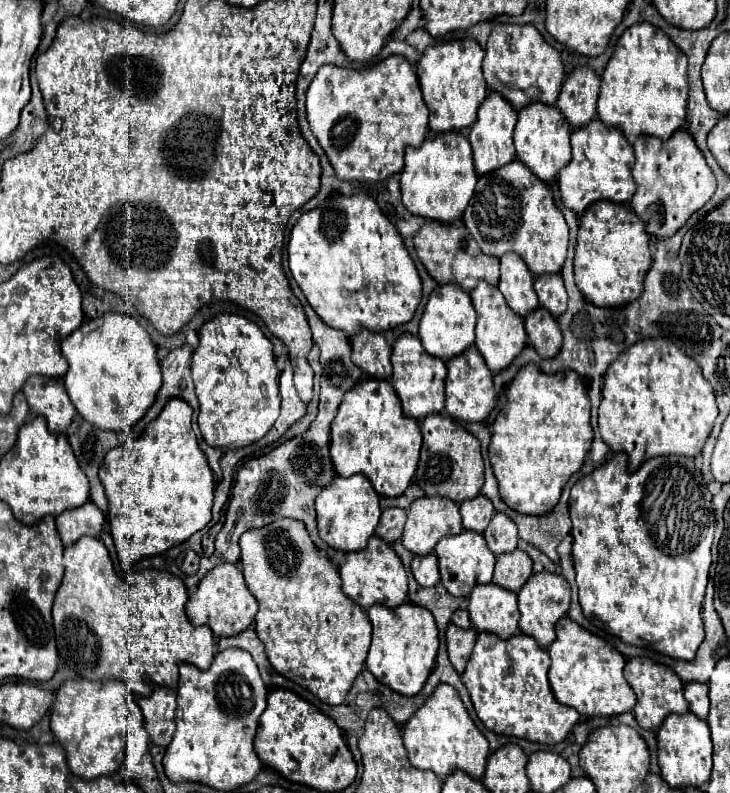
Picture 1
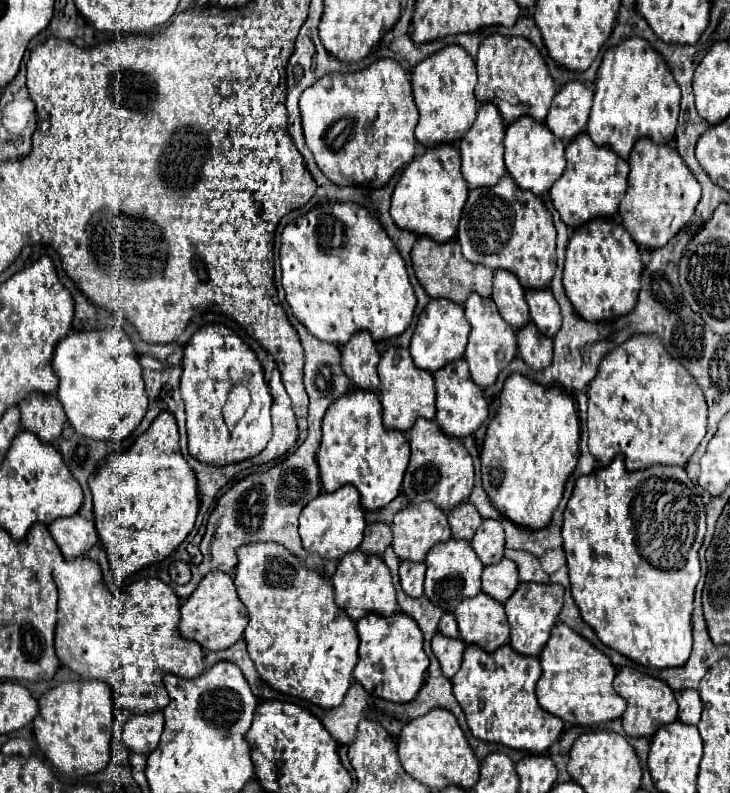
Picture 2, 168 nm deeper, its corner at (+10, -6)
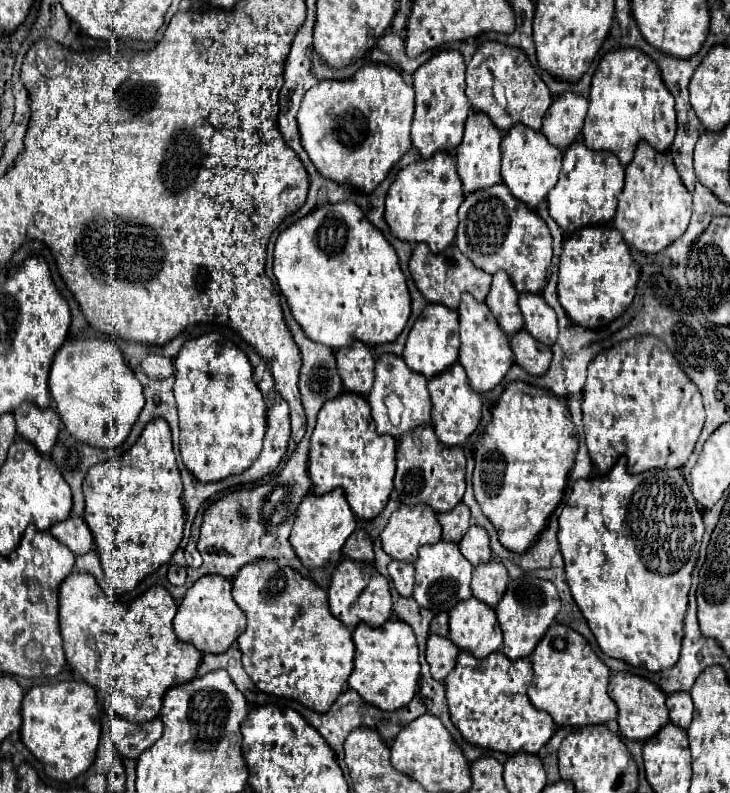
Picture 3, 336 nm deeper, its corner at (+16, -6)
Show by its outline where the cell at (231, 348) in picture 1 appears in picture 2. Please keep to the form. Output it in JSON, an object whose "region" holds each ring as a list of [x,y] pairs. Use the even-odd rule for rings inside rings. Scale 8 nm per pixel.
{"region":[[[208,324],[190,338],[190,342],[184,346],[180,390],[186,402],[188,450],[196,460],[212,466],[236,464],[262,452],[272,438],[272,396],[264,380],[262,366],[250,346],[246,346],[230,328],[222,324]],[[234,382],[246,384],[252,402],[246,410],[246,416],[234,426],[234,430],[228,430],[222,418],[222,406]]]}

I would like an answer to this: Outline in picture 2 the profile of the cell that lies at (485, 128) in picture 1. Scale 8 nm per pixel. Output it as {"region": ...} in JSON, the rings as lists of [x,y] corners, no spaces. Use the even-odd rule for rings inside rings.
{"region":[[[480,104],[478,118],[472,124],[472,128],[466,132],[466,136],[460,142],[460,154],[462,154],[462,174],[470,188],[482,188],[498,184],[498,180],[506,174],[504,168],[504,132],[506,124],[502,116],[498,116],[498,108],[494,104]]]}

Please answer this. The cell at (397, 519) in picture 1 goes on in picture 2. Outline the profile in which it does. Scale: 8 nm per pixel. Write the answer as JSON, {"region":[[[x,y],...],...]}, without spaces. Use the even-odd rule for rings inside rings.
{"region":[[[374,522],[374,524],[368,524],[364,530],[364,540],[360,544],[360,550],[364,554],[382,556],[384,550],[390,546],[390,542],[392,542],[390,526],[386,526],[382,522]]]}

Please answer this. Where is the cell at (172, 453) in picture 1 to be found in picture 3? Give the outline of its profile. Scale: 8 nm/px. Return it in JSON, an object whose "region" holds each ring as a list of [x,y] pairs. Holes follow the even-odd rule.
{"region":[[[160,418],[144,428],[126,454],[88,470],[82,484],[86,498],[84,520],[88,518],[104,574],[114,584],[114,590],[120,590],[118,594],[132,590],[178,550],[184,526],[182,488],[180,470],[172,452],[172,434],[168,422]]]}

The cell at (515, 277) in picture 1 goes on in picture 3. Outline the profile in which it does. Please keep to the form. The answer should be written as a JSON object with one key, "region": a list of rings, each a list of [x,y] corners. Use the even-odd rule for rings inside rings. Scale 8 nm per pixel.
{"region":[[[506,272],[494,274],[486,306],[490,308],[496,322],[508,336],[524,328],[524,318],[520,316],[520,306],[518,306],[518,292]]]}

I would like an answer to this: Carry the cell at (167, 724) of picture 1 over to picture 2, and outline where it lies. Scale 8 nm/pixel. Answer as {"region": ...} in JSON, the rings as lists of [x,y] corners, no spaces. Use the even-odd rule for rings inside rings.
{"region":[[[162,712],[134,716],[126,720],[122,728],[122,742],[128,750],[136,754],[150,754],[160,742],[162,728],[164,728]]]}

